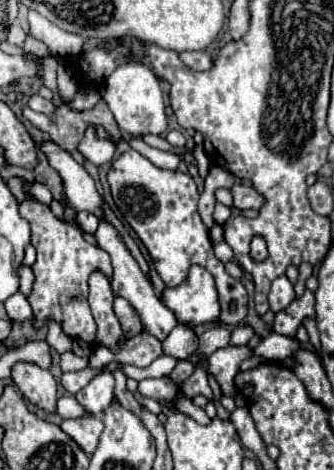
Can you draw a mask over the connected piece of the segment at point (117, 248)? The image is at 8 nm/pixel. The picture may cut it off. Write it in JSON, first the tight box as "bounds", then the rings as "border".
{"bounds":[95,220,177,342],"border":[[[99,220],[99,228],[97,228],[95,236],[97,236],[99,248],[103,248],[103,250],[111,256],[111,260],[113,260],[113,280],[111,280],[113,294],[115,294],[115,296],[121,296],[121,298],[125,298],[125,300],[129,300],[129,302],[133,304],[133,308],[137,310],[137,314],[139,314],[139,318],[141,318],[145,330],[147,330],[149,334],[153,334],[157,340],[163,342],[163,340],[167,338],[167,334],[177,326],[177,318],[175,318],[173,312],[169,312],[169,308],[165,308],[165,304],[155,296],[153,286],[149,284],[149,280],[147,280],[145,274],[141,272],[141,268],[139,268],[139,264],[135,262],[135,258],[131,256],[131,252],[125,248],[125,244],[121,242],[121,238],[117,236],[117,230],[115,230],[111,224],[107,224],[105,220]]]}

